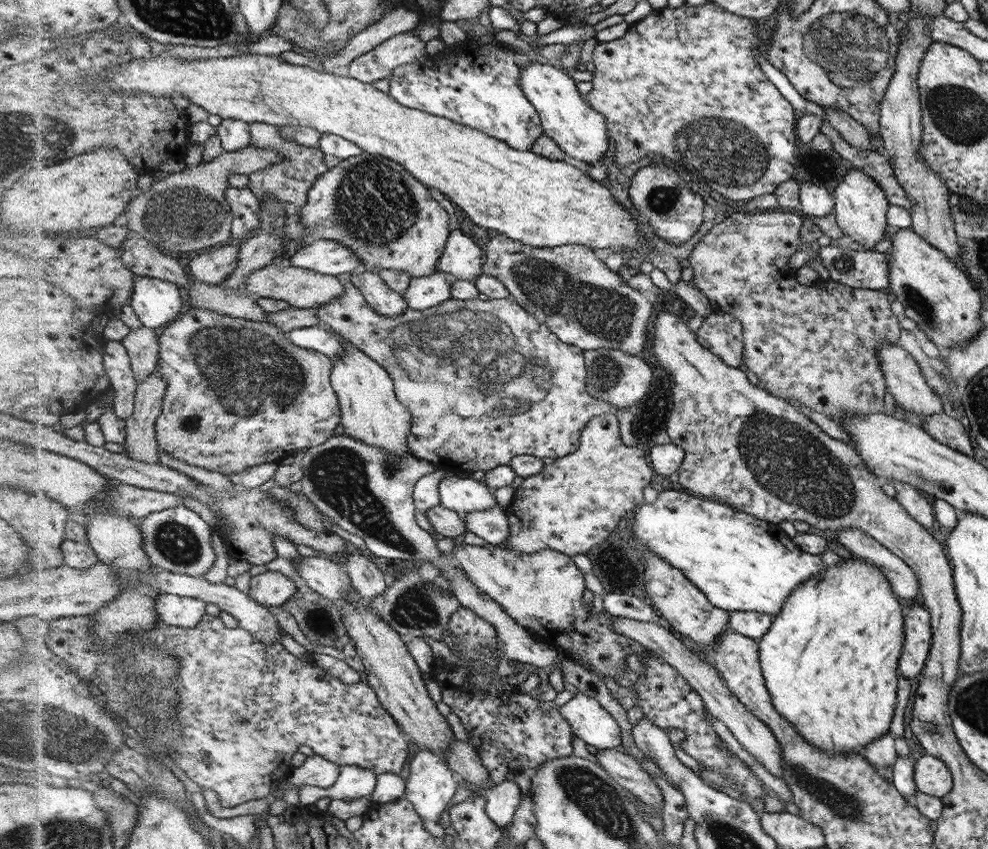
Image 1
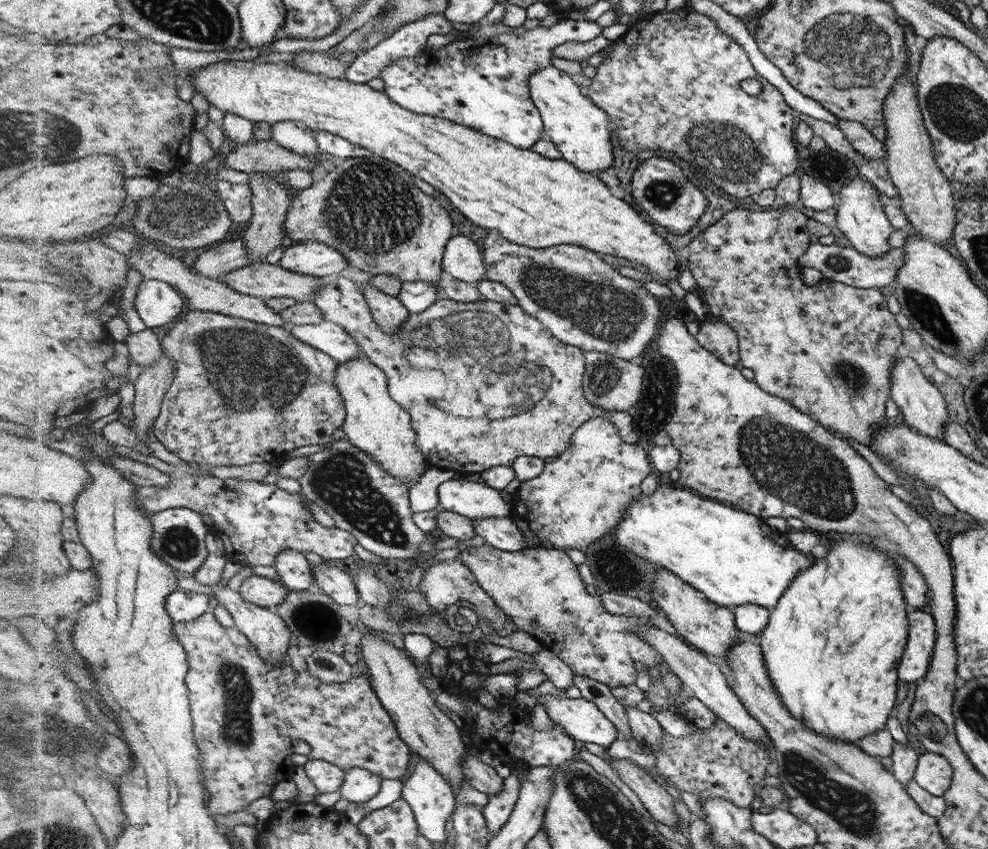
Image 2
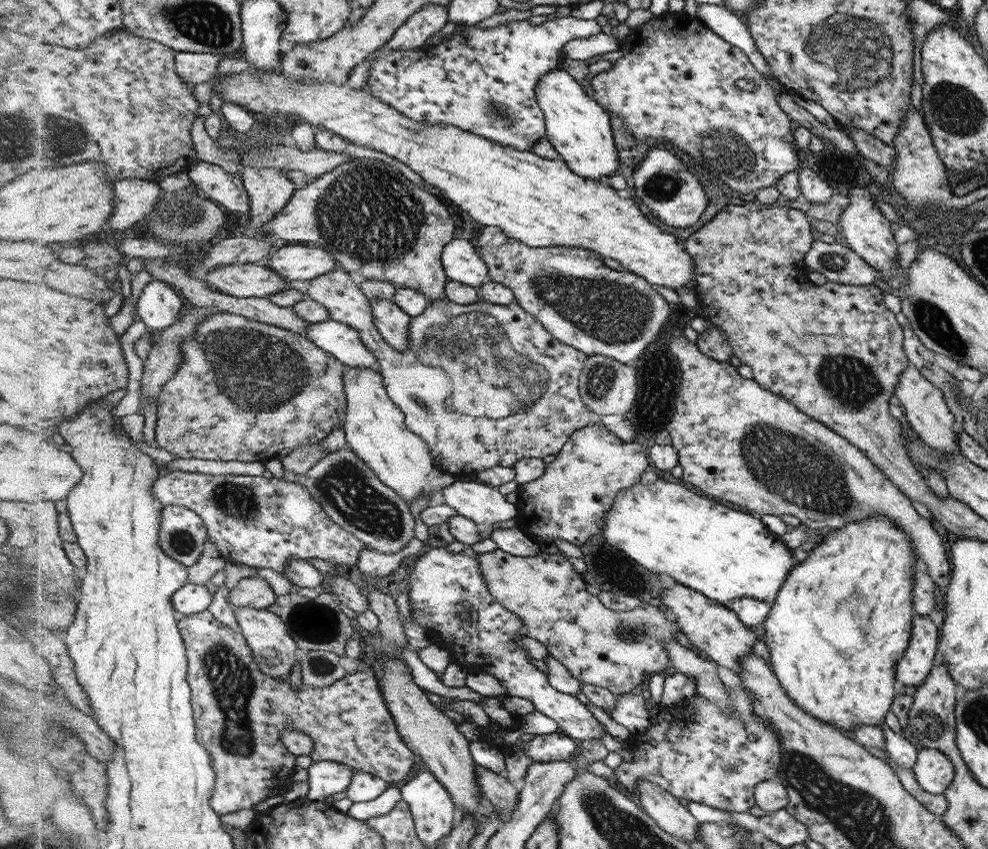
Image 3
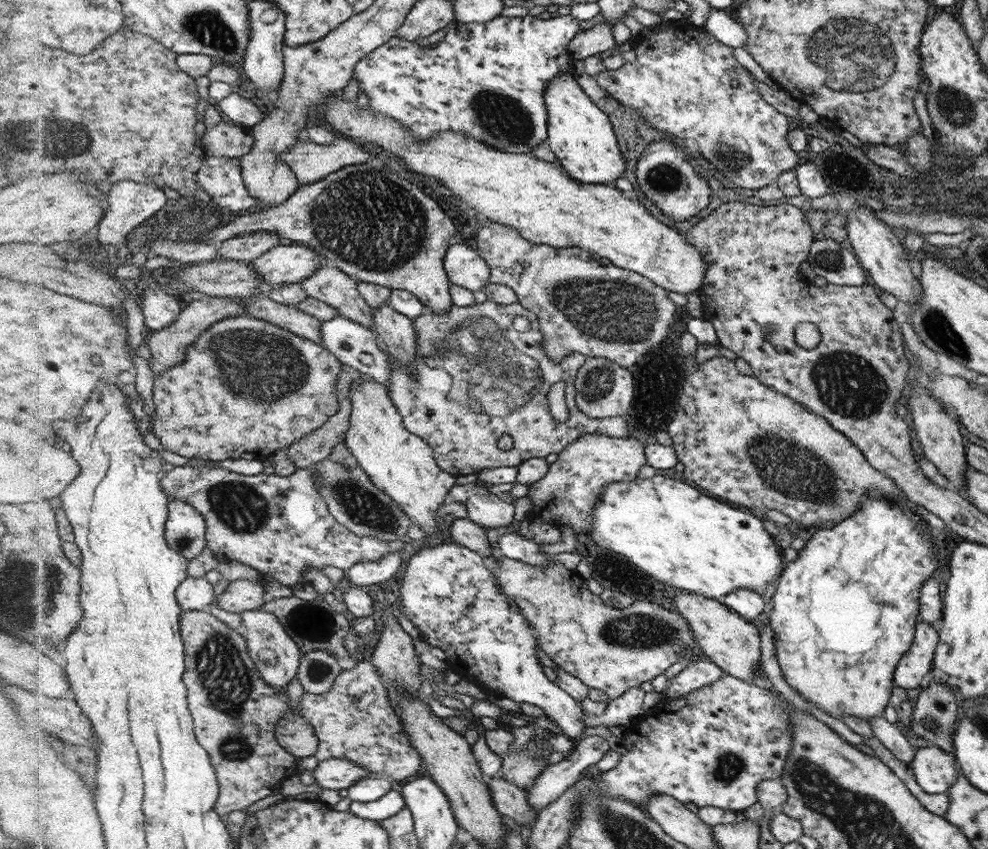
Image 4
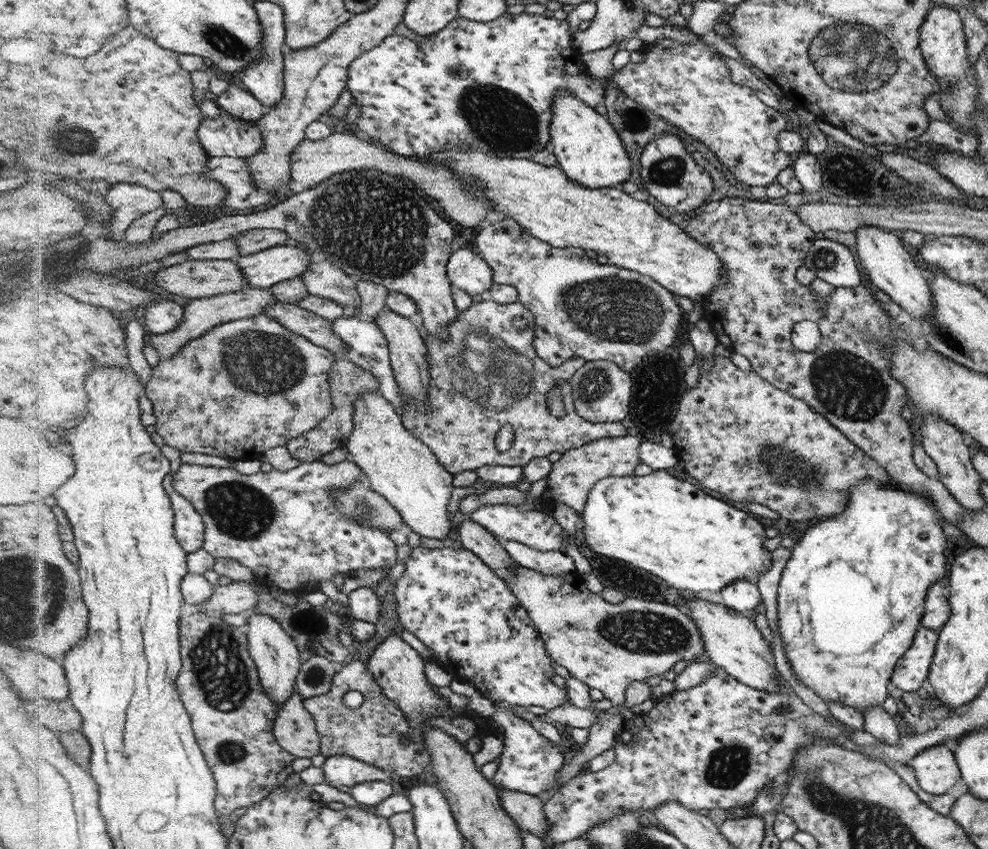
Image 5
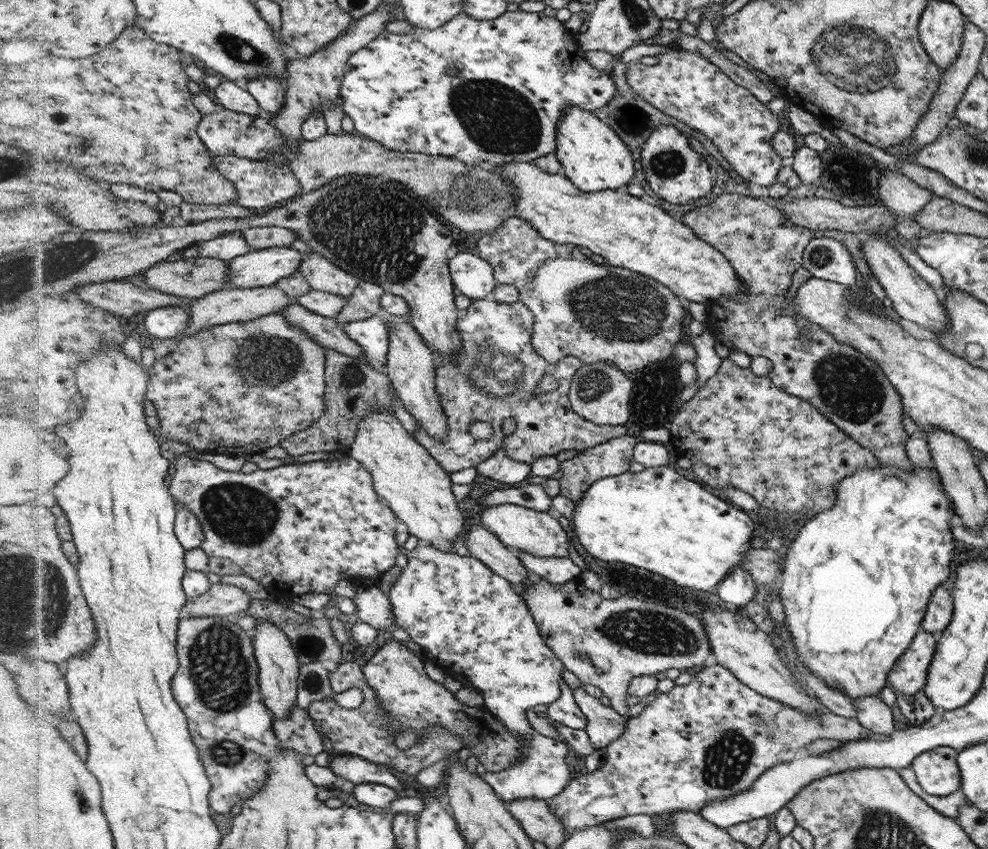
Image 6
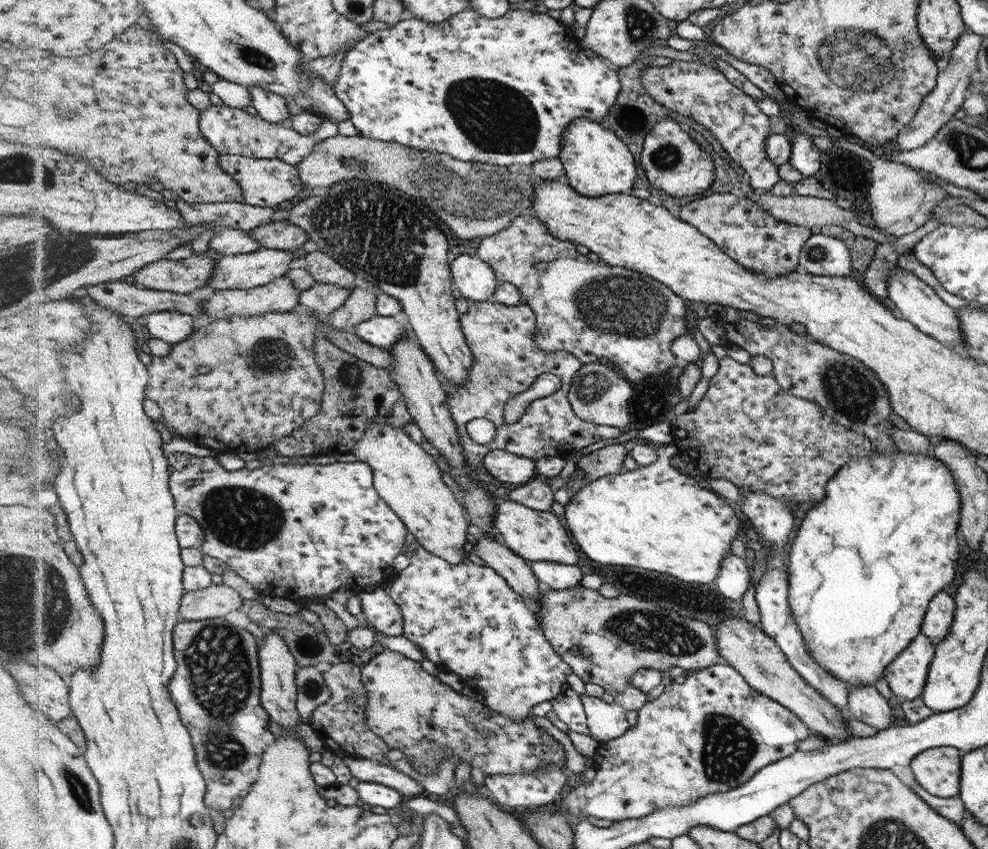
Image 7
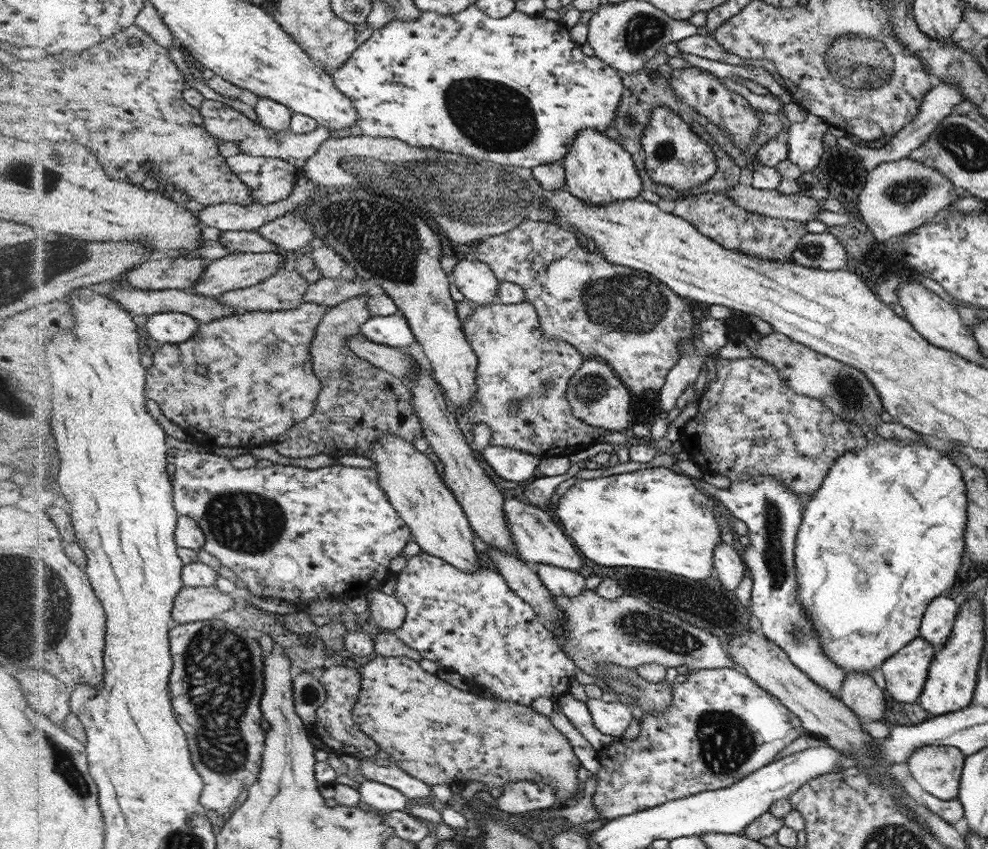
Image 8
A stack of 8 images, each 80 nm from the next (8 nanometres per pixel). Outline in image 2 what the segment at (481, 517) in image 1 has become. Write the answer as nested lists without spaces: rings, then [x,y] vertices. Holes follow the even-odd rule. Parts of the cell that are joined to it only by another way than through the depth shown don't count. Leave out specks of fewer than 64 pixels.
[[[488,517],[472,519],[472,521],[479,542],[487,542],[492,547],[510,552],[529,549],[529,543],[525,542],[524,534],[518,530],[511,517]]]

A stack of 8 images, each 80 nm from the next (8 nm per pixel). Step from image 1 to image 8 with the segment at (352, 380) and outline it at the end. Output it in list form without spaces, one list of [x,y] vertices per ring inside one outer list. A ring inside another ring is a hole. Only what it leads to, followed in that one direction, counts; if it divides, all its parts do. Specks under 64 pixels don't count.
[[[386,434],[366,457],[377,464],[375,469],[381,476],[381,487],[413,531],[414,540],[424,553],[436,555],[466,572],[481,569],[478,568],[478,554],[472,544],[474,534],[468,524],[469,517],[464,516],[460,500],[454,498],[454,494],[444,486],[434,462],[426,456],[426,452],[418,452],[405,439]]]

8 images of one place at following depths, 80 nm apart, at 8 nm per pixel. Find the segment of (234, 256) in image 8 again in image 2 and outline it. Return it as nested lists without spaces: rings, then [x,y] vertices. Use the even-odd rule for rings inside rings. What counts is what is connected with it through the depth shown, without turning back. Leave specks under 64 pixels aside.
[[[318,241],[289,247],[278,264],[289,271],[317,277],[336,276],[349,266],[341,251]]]

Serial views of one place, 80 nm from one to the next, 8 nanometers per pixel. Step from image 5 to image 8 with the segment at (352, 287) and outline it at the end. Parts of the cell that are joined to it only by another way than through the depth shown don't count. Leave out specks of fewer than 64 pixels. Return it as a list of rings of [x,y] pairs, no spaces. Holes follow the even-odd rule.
[[[324,245],[314,249],[310,255],[323,278],[334,280],[341,278],[350,281],[356,279],[357,271],[333,247]]]

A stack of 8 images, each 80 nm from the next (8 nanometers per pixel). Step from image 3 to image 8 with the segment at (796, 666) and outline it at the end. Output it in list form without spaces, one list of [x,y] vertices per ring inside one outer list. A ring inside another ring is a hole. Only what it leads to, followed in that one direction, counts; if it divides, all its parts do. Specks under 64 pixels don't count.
[[[884,439],[880,444],[870,444],[866,449],[850,451],[838,459],[826,474],[821,489],[812,496],[806,506],[800,528],[797,530],[796,573],[800,585],[801,606],[812,618],[813,626],[820,634],[821,646],[825,654],[833,659],[845,672],[868,672],[880,669],[885,661],[900,652],[921,633],[921,620],[926,609],[936,596],[942,596],[944,590],[954,584],[958,568],[962,564],[964,552],[964,528],[968,520],[968,488],[962,470],[951,460],[950,452],[939,452],[930,448],[922,439],[916,443]]]

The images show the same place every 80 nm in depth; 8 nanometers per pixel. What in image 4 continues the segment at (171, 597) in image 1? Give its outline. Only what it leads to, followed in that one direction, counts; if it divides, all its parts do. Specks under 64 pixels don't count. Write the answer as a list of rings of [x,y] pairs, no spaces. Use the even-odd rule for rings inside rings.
[[[189,576],[178,589],[177,595],[185,611],[206,611],[216,600],[216,588],[206,577]]]

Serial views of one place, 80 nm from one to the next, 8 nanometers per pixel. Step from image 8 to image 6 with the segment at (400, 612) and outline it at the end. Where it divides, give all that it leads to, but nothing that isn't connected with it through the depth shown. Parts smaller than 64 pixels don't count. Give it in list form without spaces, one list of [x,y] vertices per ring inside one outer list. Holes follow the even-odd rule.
[[[372,584],[370,587],[358,587],[353,598],[356,606],[358,618],[373,626],[376,630],[384,629],[392,631],[392,638],[396,641],[411,640],[410,635],[400,626],[394,623],[393,609],[391,601],[382,593],[378,585]]]

